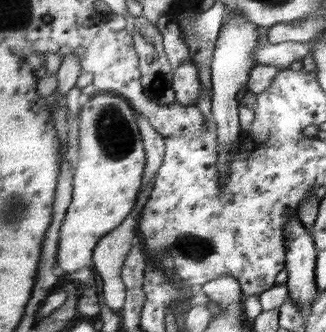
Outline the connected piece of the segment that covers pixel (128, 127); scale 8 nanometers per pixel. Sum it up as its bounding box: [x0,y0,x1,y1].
[58,93,148,273]

